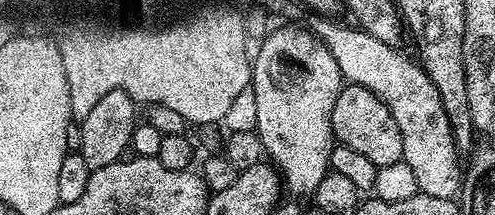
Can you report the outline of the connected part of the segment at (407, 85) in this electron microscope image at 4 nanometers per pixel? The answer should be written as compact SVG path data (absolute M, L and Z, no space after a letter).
M331 23L327 43L342 77L348 83L371 90L391 110L403 134L402 159L414 171L418 191L424 196L454 199L463 183L463 168L459 166L461 156L454 144L439 92L420 64L399 52L398 47L380 42L353 26L347 28Z

